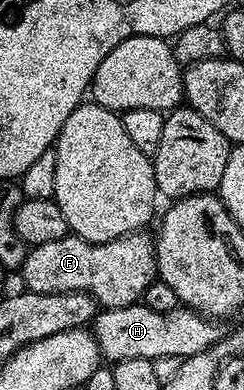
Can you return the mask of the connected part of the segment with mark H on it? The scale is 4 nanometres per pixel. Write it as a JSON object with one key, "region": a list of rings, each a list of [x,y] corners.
{"region":[[[139,302],[130,306],[99,311],[92,321],[92,331],[105,363],[115,364],[122,360],[178,356],[181,360],[206,352],[220,341],[226,328],[223,323],[212,321],[188,307],[177,306],[170,312],[155,310]]]}

